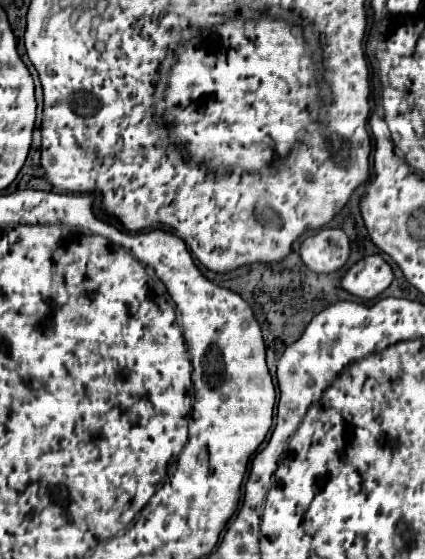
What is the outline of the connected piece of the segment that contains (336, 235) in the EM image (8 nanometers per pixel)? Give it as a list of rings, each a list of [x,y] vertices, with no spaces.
[[[319,229],[303,239],[299,257],[315,273],[339,271],[349,259],[349,239],[341,229]]]

